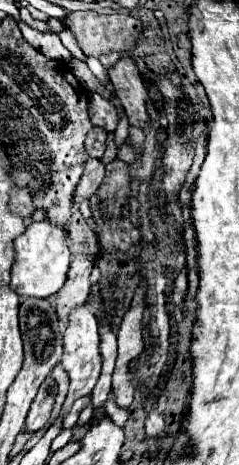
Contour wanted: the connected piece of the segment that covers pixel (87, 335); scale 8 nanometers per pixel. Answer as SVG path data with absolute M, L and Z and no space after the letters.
M82 305L78 309L74 309L70 313L70 319L68 319L68 327L64 331L64 355L62 355L62 365L64 369L68 371L70 375L70 391L68 391L68 397L64 401L64 413L70 411L72 403L84 395L90 395L96 381L98 381L98 375L100 375L100 365L102 365L102 357L100 357L100 351L98 351L98 343L100 343L100 337L98 337L98 321L92 313L92 309L88 305Z

